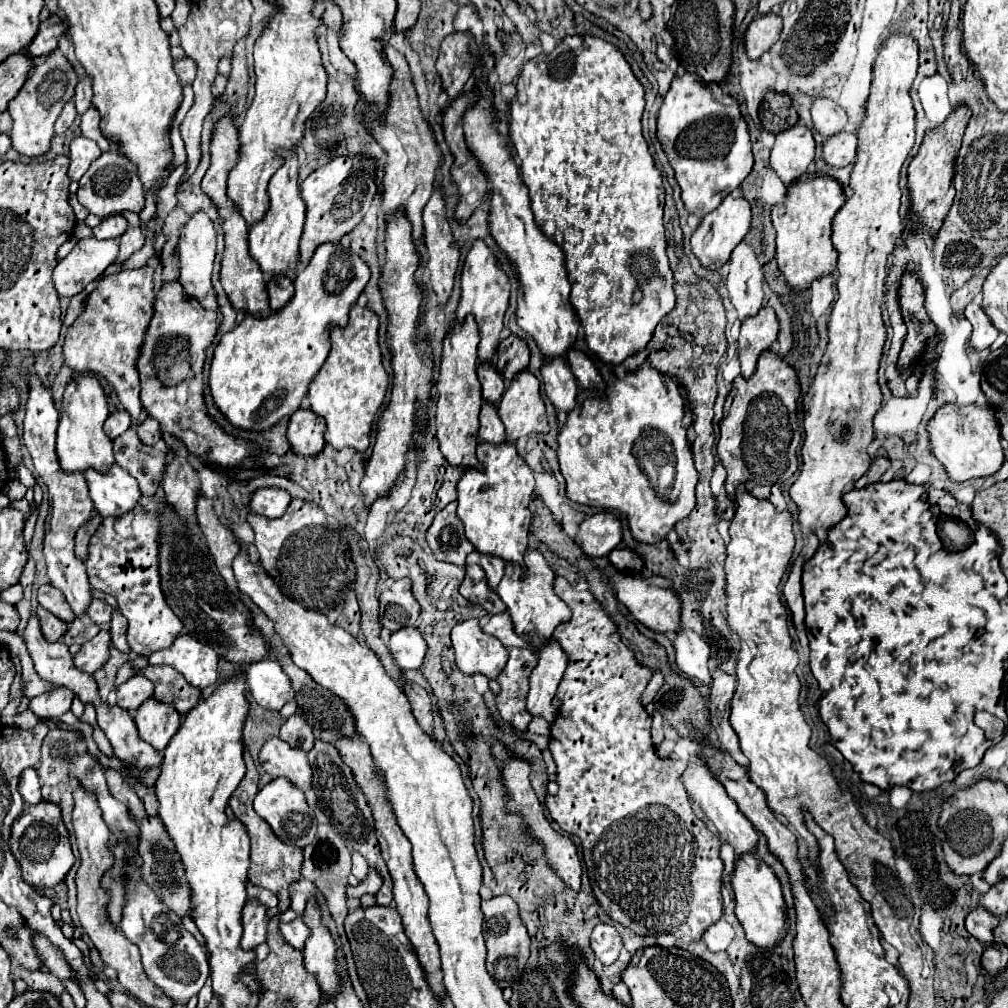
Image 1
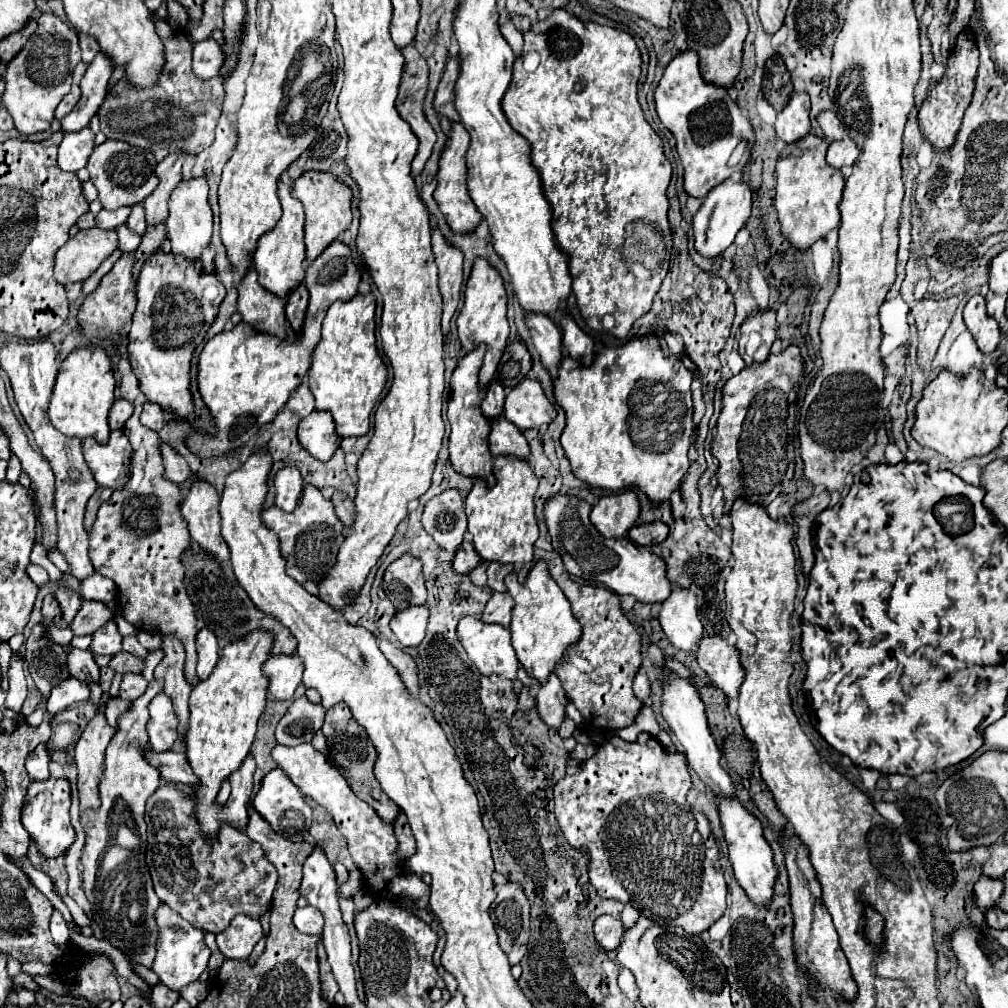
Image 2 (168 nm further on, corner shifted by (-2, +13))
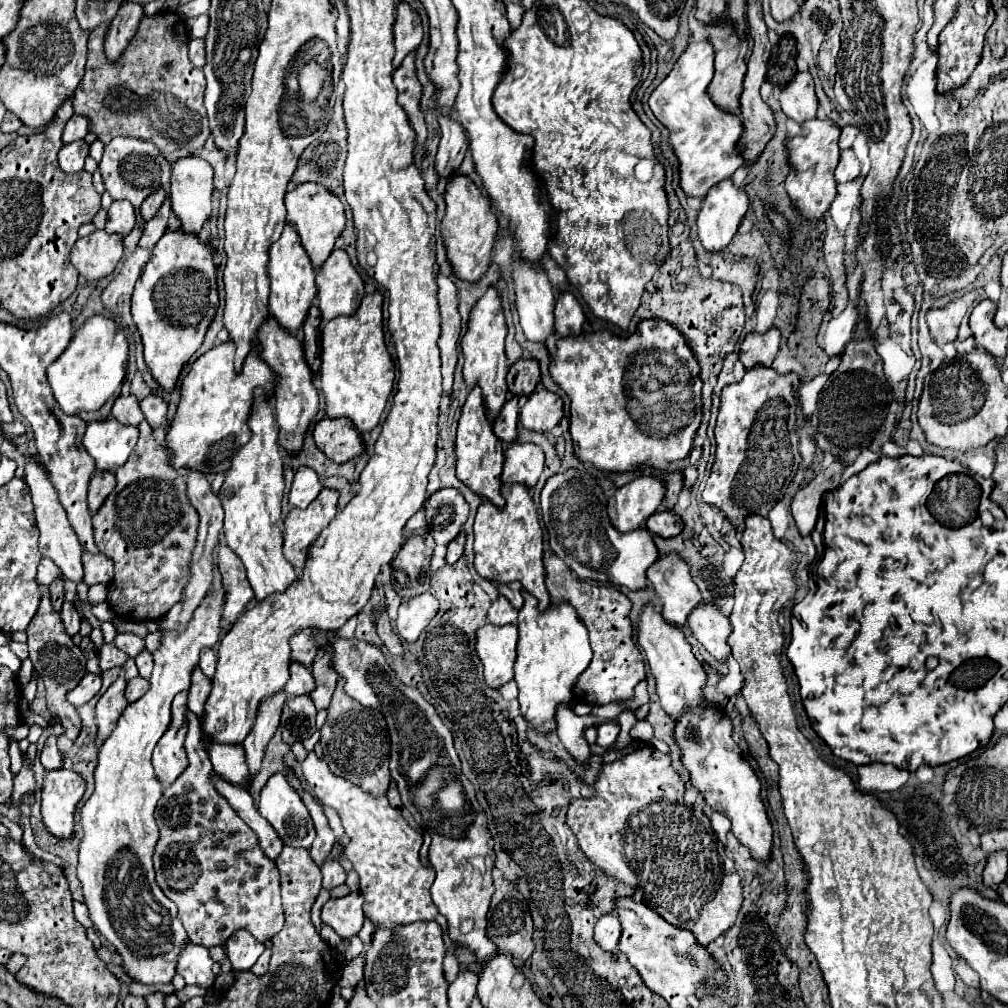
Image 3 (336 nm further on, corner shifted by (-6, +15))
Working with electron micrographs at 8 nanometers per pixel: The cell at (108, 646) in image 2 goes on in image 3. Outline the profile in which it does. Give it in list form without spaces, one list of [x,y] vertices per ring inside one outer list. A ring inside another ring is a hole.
[[[117,634],[115,642],[113,642],[119,650],[123,650],[127,656],[135,658],[143,648],[145,648],[145,640],[135,636],[135,634]]]

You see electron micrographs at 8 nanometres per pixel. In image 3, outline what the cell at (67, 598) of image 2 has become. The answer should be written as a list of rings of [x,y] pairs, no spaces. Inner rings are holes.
[[[65,602],[63,604],[63,610],[61,610],[61,620],[63,620],[63,626],[65,626],[65,632],[69,636],[75,636],[79,632],[79,622],[81,622],[81,616],[79,612],[73,608],[73,604]]]

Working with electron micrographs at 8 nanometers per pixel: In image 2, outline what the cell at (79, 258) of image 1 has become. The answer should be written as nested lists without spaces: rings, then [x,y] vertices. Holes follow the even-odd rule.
[[[79,230],[55,256],[55,280],[61,284],[87,280],[117,248],[117,230]]]

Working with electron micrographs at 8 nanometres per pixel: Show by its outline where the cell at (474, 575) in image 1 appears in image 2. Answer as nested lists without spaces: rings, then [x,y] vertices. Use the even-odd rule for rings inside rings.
[[[463,542],[461,548],[455,552],[453,570],[459,574],[469,574],[471,570],[475,570],[481,564],[483,564],[483,558],[479,558],[479,554],[475,554],[475,548],[471,546],[471,542]]]

